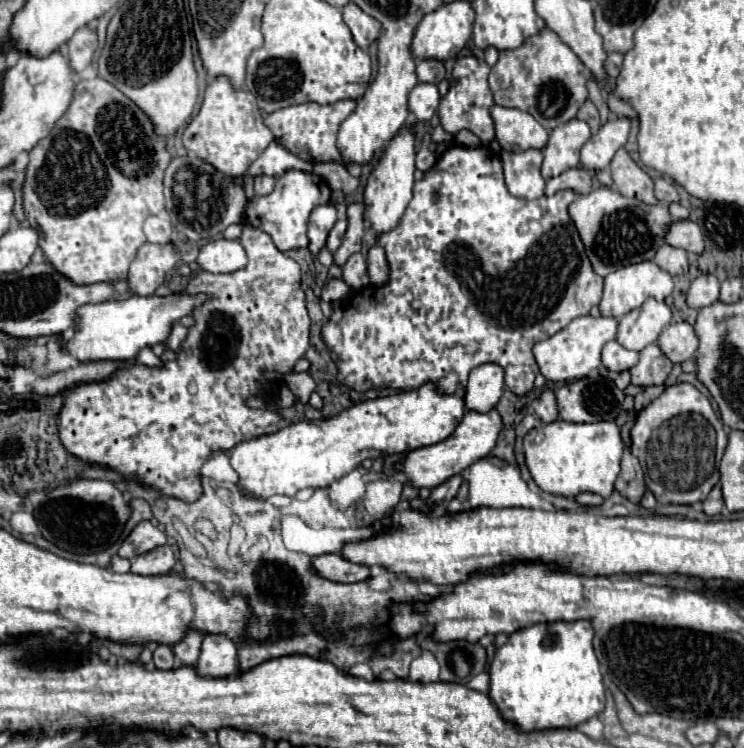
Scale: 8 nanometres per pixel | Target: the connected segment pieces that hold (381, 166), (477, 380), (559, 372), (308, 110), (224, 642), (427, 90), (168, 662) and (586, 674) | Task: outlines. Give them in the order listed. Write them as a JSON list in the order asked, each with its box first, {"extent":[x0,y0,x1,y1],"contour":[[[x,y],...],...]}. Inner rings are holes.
[{"extent":[364,125,416,233],"contour":[[[404,125],[404,129],[400,129],[400,133],[396,133],[396,137],[392,137],[392,141],[384,147],[382,159],[378,161],[378,165],[368,177],[368,185],[364,191],[364,205],[366,205],[366,219],[372,223],[376,233],[386,233],[394,229],[412,199],[414,169],[416,169],[414,139],[416,137],[414,137],[412,127]]]},{"extent":[466,363,504,413],"contour":[[[496,363],[478,365],[466,385],[466,409],[486,413],[496,407],[504,393],[504,369]]]},{"extent":[532,315,618,381],"contour":[[[586,315],[570,321],[556,335],[534,345],[532,353],[536,357],[540,373],[548,381],[572,381],[572,379],[586,377],[592,369],[600,367],[600,351],[608,341],[616,337],[616,327],[618,327],[618,321],[614,317]]]},{"extent":[264,99,356,165],"contour":[[[346,99],[346,101],[338,101],[334,105],[318,105],[318,103],[302,103],[302,105],[292,105],[292,107],[284,107],[278,109],[270,115],[264,117],[264,125],[268,125],[268,129],[274,133],[276,141],[286,147],[288,151],[292,151],[294,155],[298,155],[304,161],[310,163],[318,163],[318,161],[332,161],[332,163],[340,163],[344,165],[344,159],[336,147],[336,133],[340,123],[356,109],[356,101]]]},{"extent":[196,633,236,677],"contour":[[[208,633],[202,641],[202,653],[196,671],[204,677],[230,677],[236,673],[236,645],[220,633]]]},{"extent":[408,83,440,121],"contour":[[[418,83],[410,91],[408,107],[410,107],[410,113],[414,113],[418,121],[430,119],[436,113],[438,103],[440,103],[440,93],[438,93],[438,87],[432,83]]]},{"extent":[154,645,174,669],"contour":[[[160,645],[156,651],[154,651],[154,665],[158,669],[172,669],[174,667],[174,653],[168,645]]]},{"extent":[490,621,604,731],"contour":[[[554,621],[538,623],[520,631],[514,631],[506,645],[502,645],[494,661],[490,663],[490,699],[500,709],[502,717],[520,725],[524,731],[534,729],[556,729],[556,727],[576,727],[590,717],[604,711],[604,683],[600,673],[600,663],[592,647],[594,629],[590,621]]]}]

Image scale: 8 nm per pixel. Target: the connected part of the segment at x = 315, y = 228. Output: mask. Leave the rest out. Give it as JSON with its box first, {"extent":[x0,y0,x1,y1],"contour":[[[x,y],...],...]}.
{"extent":[308,201,336,255],"contour":[[[332,201],[326,205],[320,205],[312,211],[310,221],[308,221],[308,239],[310,239],[308,249],[314,255],[324,247],[334,223],[336,223],[336,207]]]}

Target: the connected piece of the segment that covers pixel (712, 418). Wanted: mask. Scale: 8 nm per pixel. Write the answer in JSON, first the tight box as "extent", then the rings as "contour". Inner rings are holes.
{"extent":[630,383,728,505],"contour":[[[690,383],[666,387],[666,391],[644,407],[630,431],[632,453],[640,459],[646,487],[660,505],[692,505],[704,501],[718,483],[718,463],[726,449],[728,435],[716,417],[710,401]]]}

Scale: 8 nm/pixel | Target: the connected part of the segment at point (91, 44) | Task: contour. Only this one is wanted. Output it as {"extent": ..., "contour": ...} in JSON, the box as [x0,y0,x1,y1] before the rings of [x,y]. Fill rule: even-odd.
{"extent":[68,27,98,73],"contour":[[[80,27],[72,39],[68,41],[68,61],[70,67],[80,73],[86,65],[90,65],[94,51],[98,49],[98,35],[90,27]]]}

